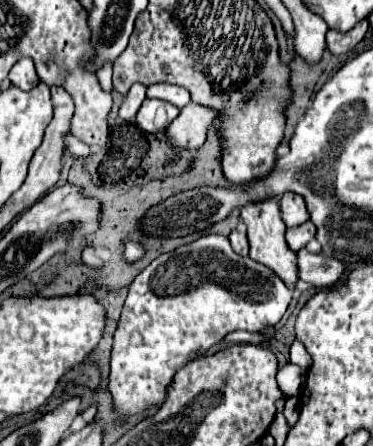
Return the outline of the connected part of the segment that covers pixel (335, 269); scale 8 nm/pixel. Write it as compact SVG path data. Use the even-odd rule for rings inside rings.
M306 248L296 252L296 266L298 278L318 288L334 286L344 274L344 264L340 260L326 254L310 254Z

